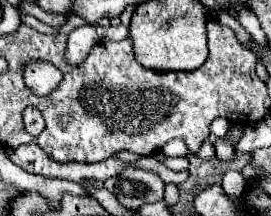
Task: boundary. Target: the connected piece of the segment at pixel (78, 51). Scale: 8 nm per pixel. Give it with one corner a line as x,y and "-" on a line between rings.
84,25
84,27
76,27
70,35
68,35
68,47
66,47
66,63
70,65
78,65
82,59
88,57
90,47
98,43
98,35
94,31
92,25

